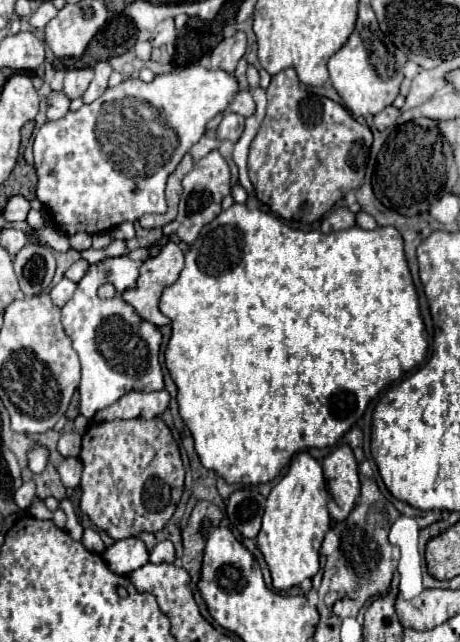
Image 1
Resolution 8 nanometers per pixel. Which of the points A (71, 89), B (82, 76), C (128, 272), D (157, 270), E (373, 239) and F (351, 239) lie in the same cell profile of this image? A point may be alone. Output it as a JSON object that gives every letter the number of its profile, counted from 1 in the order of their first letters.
{"A":1,"B":1,"C":2,"D":3,"E":4,"F":4}

